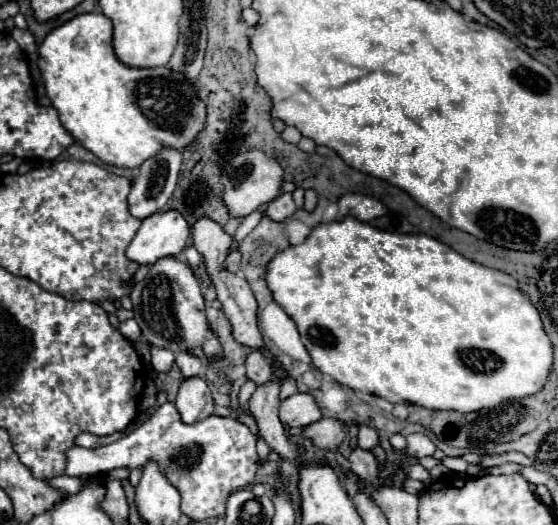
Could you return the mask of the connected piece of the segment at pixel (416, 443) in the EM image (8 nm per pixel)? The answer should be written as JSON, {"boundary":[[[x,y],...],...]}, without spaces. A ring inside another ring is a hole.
{"boundary":[[[409,434],[407,442],[409,442],[407,452],[411,452],[417,458],[433,456],[433,452],[435,452],[435,444],[431,442],[431,438],[427,434]]]}

